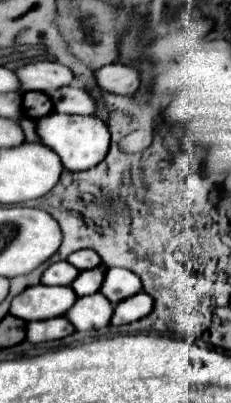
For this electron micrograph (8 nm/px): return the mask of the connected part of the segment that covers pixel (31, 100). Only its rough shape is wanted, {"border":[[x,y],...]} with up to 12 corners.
{"border":[[24,92],[22,114],[30,120],[50,114],[52,102],[44,92]]}

